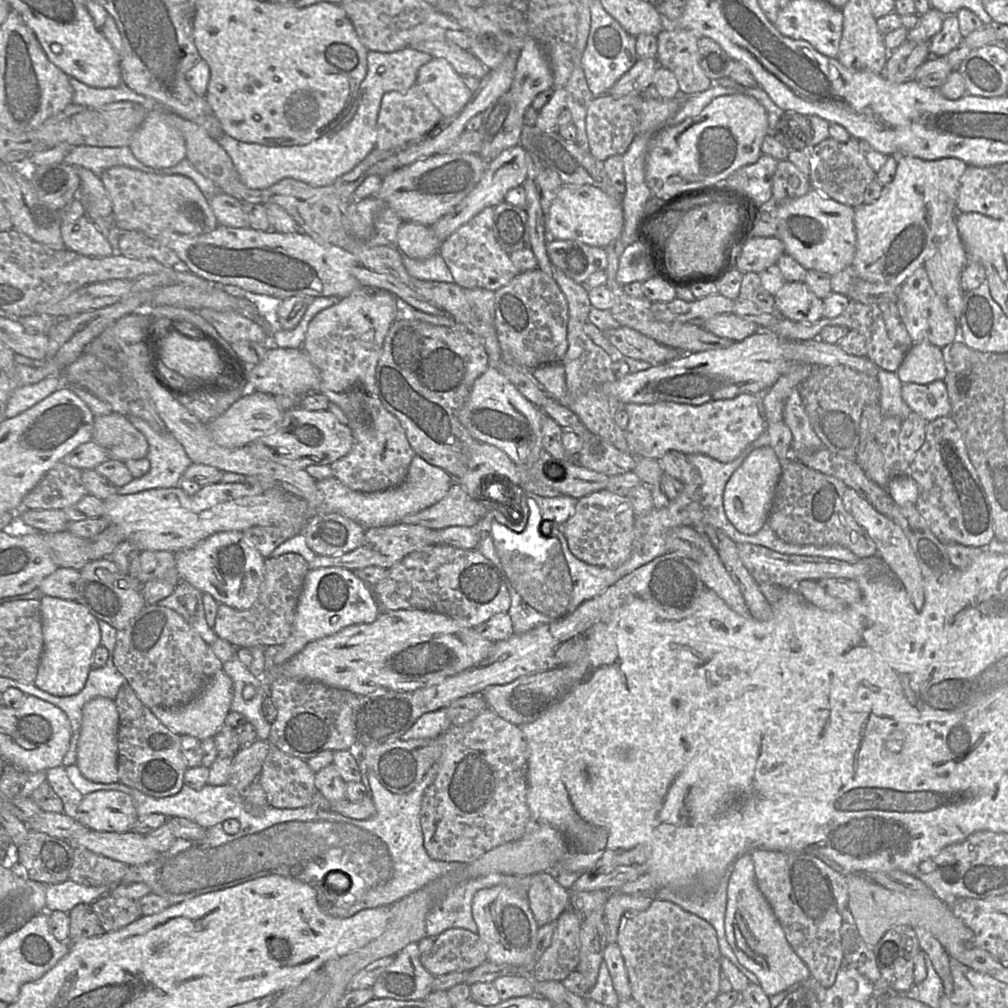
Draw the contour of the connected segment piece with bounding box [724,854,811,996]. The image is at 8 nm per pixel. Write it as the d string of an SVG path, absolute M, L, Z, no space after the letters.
M750 854L737 858L733 864L727 887L724 927L726 939L737 960L757 977L761 988L768 996L810 978L807 965L788 943L771 906L756 884Z

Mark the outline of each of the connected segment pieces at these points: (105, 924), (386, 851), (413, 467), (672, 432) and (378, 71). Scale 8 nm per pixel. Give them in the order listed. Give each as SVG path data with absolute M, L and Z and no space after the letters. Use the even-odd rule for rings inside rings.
M109 893L91 904L105 932L119 930L141 917L138 901Z
M438 760L422 780L405 794L390 792L368 770L368 786L365 788L374 802L376 813L363 820L311 806L282 809L267 805L259 812L253 812L244 797L229 783L221 786L205 785L200 790L184 784L175 795L155 798L121 782L92 782L81 774L76 764L65 767L65 770L71 783L83 796L98 790L120 791L133 799L138 817L150 814L180 817L205 829L203 839L175 838L170 848L155 860L129 866L122 878L120 884L147 884L151 893L165 898L170 905L258 877L277 874L309 884L316 891L319 905L328 914L347 918L363 909L391 906L429 882L449 875L466 864L433 860L424 848L420 824L422 798L438 772ZM226 819L239 822L240 828L236 834L224 832L221 823ZM331 881L337 887L338 894L330 888Z
M415 455L410 463L405 481L398 487L380 492L360 492L347 487L332 476L317 481L322 503L314 512L338 513L354 520L365 528L383 527L397 523L437 503L446 496L454 479L442 468L432 465Z
M741 393L731 399L710 401L701 405L675 402L623 404L629 422L624 430L627 444L636 457L659 460L674 450L685 455L703 454L722 463L740 456L766 429L766 422L756 395Z
M410 47L388 53L369 50L367 53L367 74L360 84L358 94L349 112L329 132L309 144L297 146L265 146L241 142L226 134L222 135L216 141L229 155L241 181L248 188L266 189L284 178L299 180L312 187L332 186L336 179L350 172L375 149L377 119L383 95L391 91L406 92L416 83L417 73L420 67L432 60L432 58L430 54L417 51Z

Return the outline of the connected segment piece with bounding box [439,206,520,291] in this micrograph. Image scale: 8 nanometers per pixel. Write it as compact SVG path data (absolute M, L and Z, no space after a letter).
M488 206L461 225L441 243L439 253L444 258L455 283L463 288L483 288L495 291L509 283L520 271L497 243L493 230L494 207Z

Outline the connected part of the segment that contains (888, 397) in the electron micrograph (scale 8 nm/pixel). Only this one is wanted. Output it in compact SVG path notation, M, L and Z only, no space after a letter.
M880 369L877 378L880 384L880 410L882 417L897 417L902 421L910 414L910 408L901 397L902 382L898 379L896 371Z

